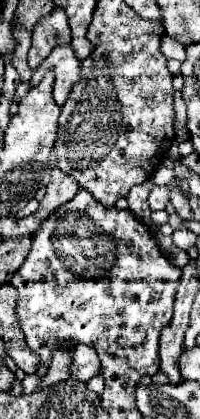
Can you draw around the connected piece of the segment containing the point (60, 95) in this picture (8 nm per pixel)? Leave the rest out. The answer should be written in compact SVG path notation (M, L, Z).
M70 44L56 46L52 50L52 54L42 62L42 66L38 70L34 70L34 76L32 76L32 82L30 82L32 86L42 80L42 74L46 72L46 68L54 68L54 72L56 72L54 100L62 106L66 102L72 86L80 82L80 76L82 76L80 60L74 54L74 48Z

